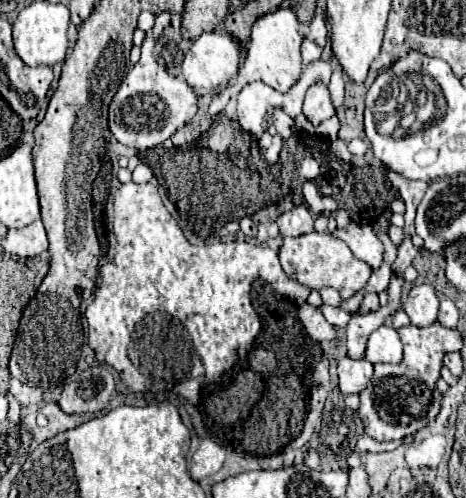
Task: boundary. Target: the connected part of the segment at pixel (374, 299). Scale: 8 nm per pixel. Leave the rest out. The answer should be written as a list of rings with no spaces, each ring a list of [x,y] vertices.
[[[368,293],[368,295],[364,297],[364,303],[362,303],[362,307],[359,307],[357,313],[367,314],[376,311],[378,307],[380,307],[380,305],[378,305],[378,293]]]

